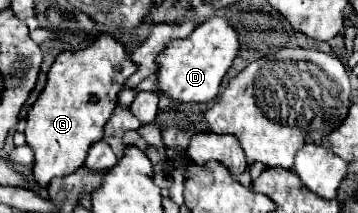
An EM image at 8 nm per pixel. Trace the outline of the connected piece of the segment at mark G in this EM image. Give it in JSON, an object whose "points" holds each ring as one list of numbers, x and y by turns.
{"points":[[100,33,94,41,80,51,62,51,52,63,46,79,46,87,38,95,36,103,30,107,26,117,26,143,34,149,34,179,46,187,52,177,68,175,76,167,80,167,86,159,86,153,94,141,104,135,104,127,118,105,118,93,124,87,126,79,138,69,138,65,130,59,126,47,112,35]]}

